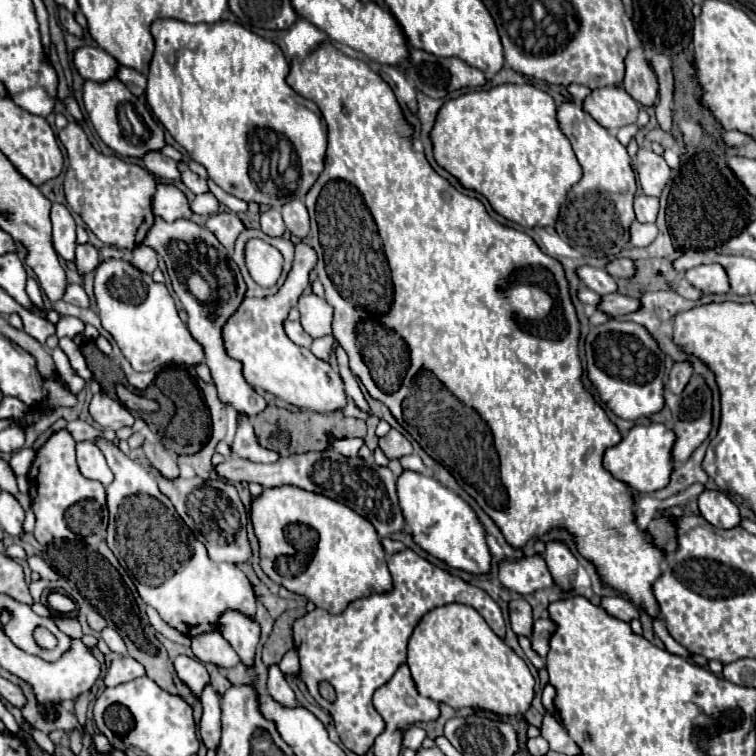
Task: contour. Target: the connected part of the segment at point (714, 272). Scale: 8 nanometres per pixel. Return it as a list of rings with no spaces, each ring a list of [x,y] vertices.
[[[707,264],[697,266],[685,272],[685,280],[703,292],[711,294],[727,294],[729,292],[729,278],[725,276],[725,270],[719,264]]]

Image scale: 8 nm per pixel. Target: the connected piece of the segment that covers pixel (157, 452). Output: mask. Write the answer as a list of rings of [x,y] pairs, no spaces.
[[[145,440],[145,444],[141,448],[143,448],[149,464],[153,464],[153,468],[157,468],[165,478],[173,480],[179,476],[179,468],[177,468],[175,458],[165,450],[165,446],[161,442],[153,444],[153,442]]]

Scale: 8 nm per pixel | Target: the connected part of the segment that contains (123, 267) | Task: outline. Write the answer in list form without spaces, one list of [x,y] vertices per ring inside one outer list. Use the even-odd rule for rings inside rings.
[[[105,260],[95,274],[95,298],[103,328],[113,336],[129,364],[137,372],[153,370],[155,366],[175,362],[197,366],[205,360],[205,352],[177,314],[175,302],[165,284],[157,284],[149,274],[139,272],[127,260]]]

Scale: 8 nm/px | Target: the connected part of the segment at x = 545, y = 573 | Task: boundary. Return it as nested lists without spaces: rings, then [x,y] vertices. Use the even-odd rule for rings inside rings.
[[[527,556],[517,562],[503,562],[499,566],[499,580],[515,594],[531,594],[535,590],[555,586],[547,564],[541,556]]]

